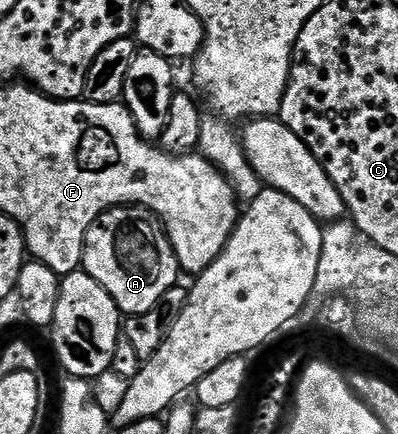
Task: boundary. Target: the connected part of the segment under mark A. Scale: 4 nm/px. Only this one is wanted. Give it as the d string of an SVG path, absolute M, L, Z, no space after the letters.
M122 206L104 212L87 230L81 263L126 317L147 314L178 283L179 269L169 236L161 219L148 208Z

